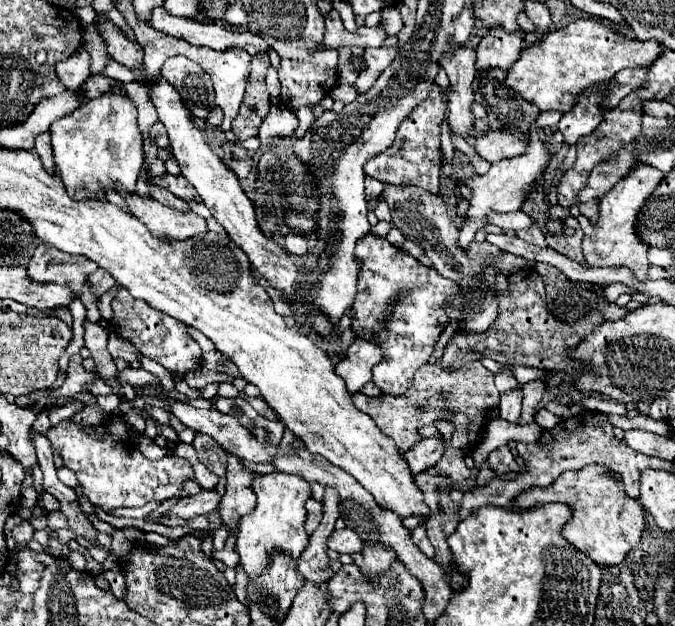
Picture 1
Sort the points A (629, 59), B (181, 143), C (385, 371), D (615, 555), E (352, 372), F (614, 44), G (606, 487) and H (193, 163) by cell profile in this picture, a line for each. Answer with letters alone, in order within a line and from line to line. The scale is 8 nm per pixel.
A F
B H
C
D G
E

